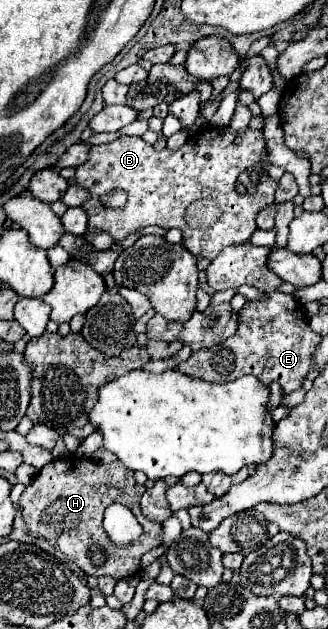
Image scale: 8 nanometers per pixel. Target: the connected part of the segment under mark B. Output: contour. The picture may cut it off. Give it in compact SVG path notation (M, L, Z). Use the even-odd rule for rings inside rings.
M206 127L200 129L200 137L190 137L180 149L162 149L156 151L152 145L144 143L140 137L122 137L108 145L92 145L90 147L90 159L76 167L76 183L86 187L90 191L90 201L86 201L82 207L88 213L88 225L98 227L102 231L108 231L116 241L122 237L128 237L130 233L138 231L146 225L158 225L158 227L178 227L182 231L182 245L192 251L196 257L206 257L212 261L216 255L222 253L224 247L248 241L250 235L256 231L256 215L274 203L274 193L278 187L278 181L274 181L266 169L262 155L266 153L266 139L262 135L262 129L250 129L246 127L240 131L240 145L234 145L236 131L230 127ZM248 167L260 169L260 189L256 187L254 193L240 193L236 189L236 181L240 173L244 173ZM112 191L124 191L128 195L128 201L120 209L104 207L100 201L100 195L112 193Z

